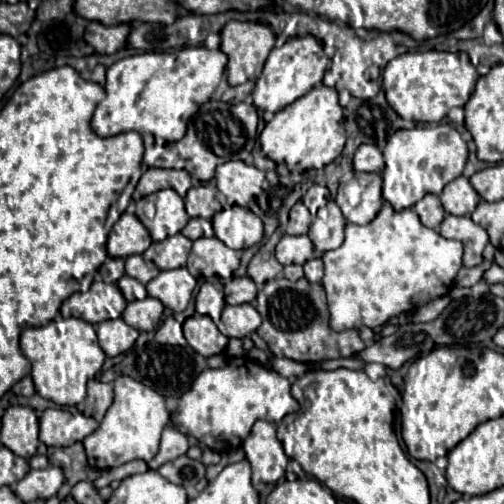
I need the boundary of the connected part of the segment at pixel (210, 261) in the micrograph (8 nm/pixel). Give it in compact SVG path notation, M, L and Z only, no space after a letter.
M216 237L196 239L188 257L188 271L194 277L202 275L206 279L212 275L228 279L238 269L238 265L240 265L240 251L226 247Z

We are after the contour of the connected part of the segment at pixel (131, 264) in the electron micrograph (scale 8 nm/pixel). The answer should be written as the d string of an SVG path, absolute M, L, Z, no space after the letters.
M132 255L126 259L126 275L138 279L142 285L146 285L158 273L160 273L160 269L156 265L152 265L150 261L144 261L142 255Z

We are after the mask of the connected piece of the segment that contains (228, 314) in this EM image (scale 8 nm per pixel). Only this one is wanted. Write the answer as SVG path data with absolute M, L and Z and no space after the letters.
M244 303L244 305L234 305L234 307L226 305L222 321L226 325L228 337L248 337L252 331L260 327L262 317L254 309L254 305Z

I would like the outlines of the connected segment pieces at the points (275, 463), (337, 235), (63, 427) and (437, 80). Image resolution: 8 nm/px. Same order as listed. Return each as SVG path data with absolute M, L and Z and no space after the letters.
M256 421L250 435L242 443L252 465L252 483L276 483L285 475L288 455L276 437L274 423Z
M330 201L322 209L318 209L318 215L316 215L314 223L310 225L308 237L312 239L318 253L326 253L326 251L342 245L344 227L346 227L346 219L344 219L340 207L334 201Z
M46 409L40 417L40 441L48 447L68 447L94 433L98 423L68 409Z
M416 51L392 59L382 73L382 89L390 107L402 117L420 123L438 123L452 107L462 107L474 93L478 73L470 63L468 53L446 51Z

